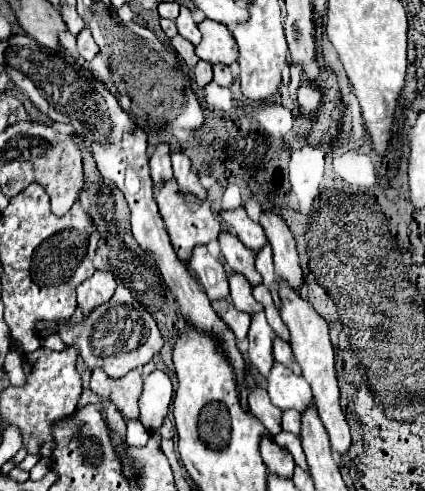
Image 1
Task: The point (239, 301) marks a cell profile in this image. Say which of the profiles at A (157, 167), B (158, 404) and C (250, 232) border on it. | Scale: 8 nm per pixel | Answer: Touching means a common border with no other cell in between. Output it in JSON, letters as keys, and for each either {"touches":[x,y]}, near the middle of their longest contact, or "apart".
{"A":"apart","B":"apart","C":"apart"}

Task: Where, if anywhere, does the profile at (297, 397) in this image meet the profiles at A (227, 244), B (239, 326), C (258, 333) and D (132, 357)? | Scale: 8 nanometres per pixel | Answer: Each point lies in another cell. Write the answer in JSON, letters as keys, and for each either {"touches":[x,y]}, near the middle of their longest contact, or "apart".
{"A":"apart","B":"apart","C":{"touches":[269,370]},"D":"apart"}

